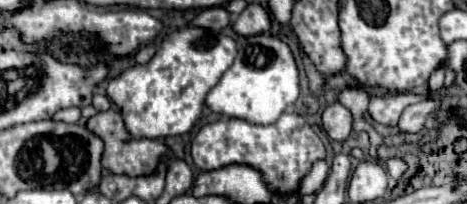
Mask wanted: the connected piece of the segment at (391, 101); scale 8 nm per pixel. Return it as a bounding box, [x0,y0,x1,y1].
[369,93,423,125]

